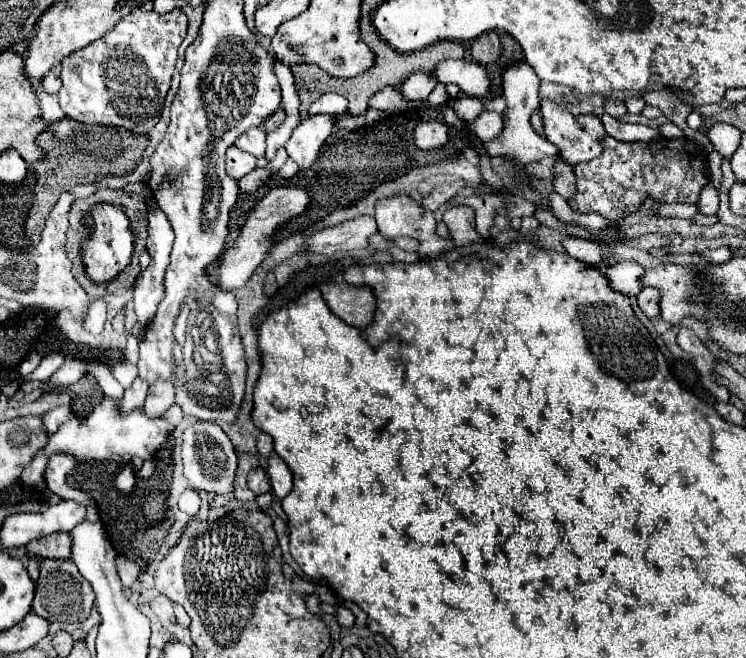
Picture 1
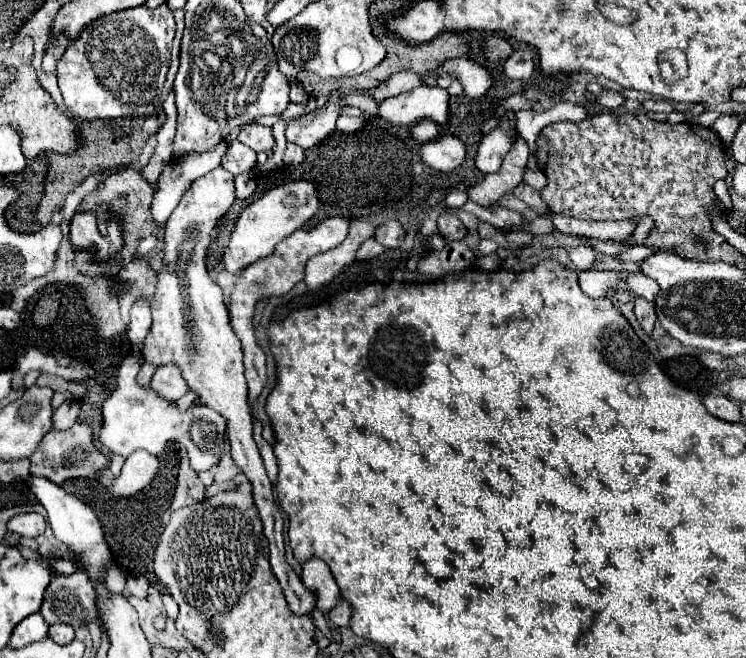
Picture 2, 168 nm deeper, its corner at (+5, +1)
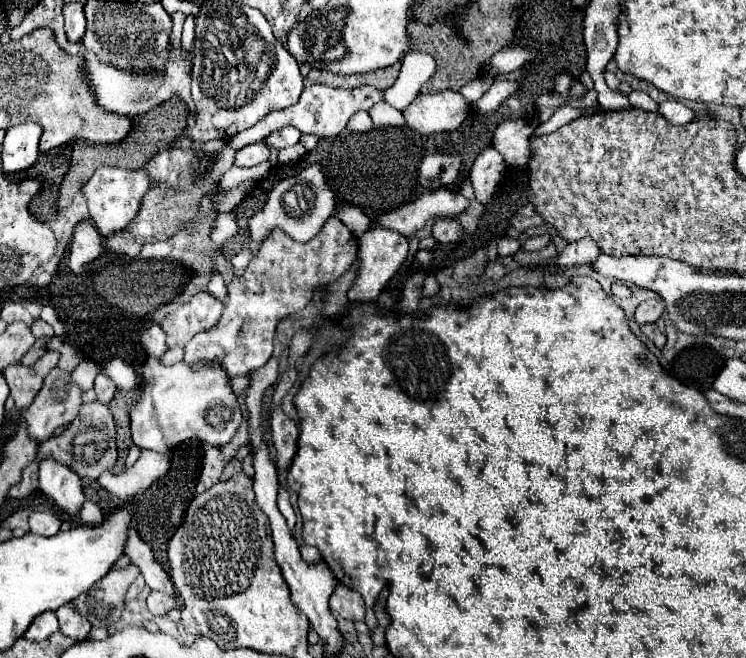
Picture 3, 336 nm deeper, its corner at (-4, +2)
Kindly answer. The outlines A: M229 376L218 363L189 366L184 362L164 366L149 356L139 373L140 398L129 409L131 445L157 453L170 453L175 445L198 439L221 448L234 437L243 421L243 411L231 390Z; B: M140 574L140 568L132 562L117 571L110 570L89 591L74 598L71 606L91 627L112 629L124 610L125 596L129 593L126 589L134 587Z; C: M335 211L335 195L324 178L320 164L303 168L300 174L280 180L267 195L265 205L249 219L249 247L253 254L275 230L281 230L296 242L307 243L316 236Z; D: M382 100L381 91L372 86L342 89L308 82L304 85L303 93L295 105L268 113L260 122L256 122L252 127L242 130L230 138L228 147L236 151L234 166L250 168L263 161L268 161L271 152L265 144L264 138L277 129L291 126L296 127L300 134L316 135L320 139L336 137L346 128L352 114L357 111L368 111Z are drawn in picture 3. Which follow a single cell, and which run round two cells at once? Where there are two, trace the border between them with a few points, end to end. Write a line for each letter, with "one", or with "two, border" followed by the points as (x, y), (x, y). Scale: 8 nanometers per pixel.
A: one
B: one
C: one
D: two, border (263, 141), (245, 144), (236, 151)

